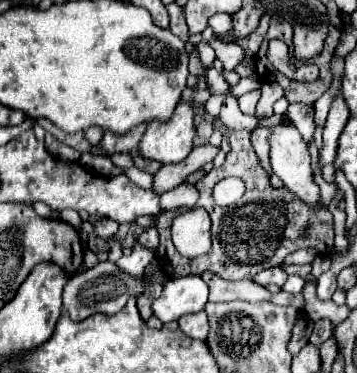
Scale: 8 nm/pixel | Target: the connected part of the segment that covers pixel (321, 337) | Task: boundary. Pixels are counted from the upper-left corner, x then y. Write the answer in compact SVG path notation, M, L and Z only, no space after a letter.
M321 319L321 321L315 321L315 327L313 327L313 333L311 333L311 337L309 337L309 343L313 343L313 345L321 345L325 339L329 339L331 337L331 321L329 319Z

